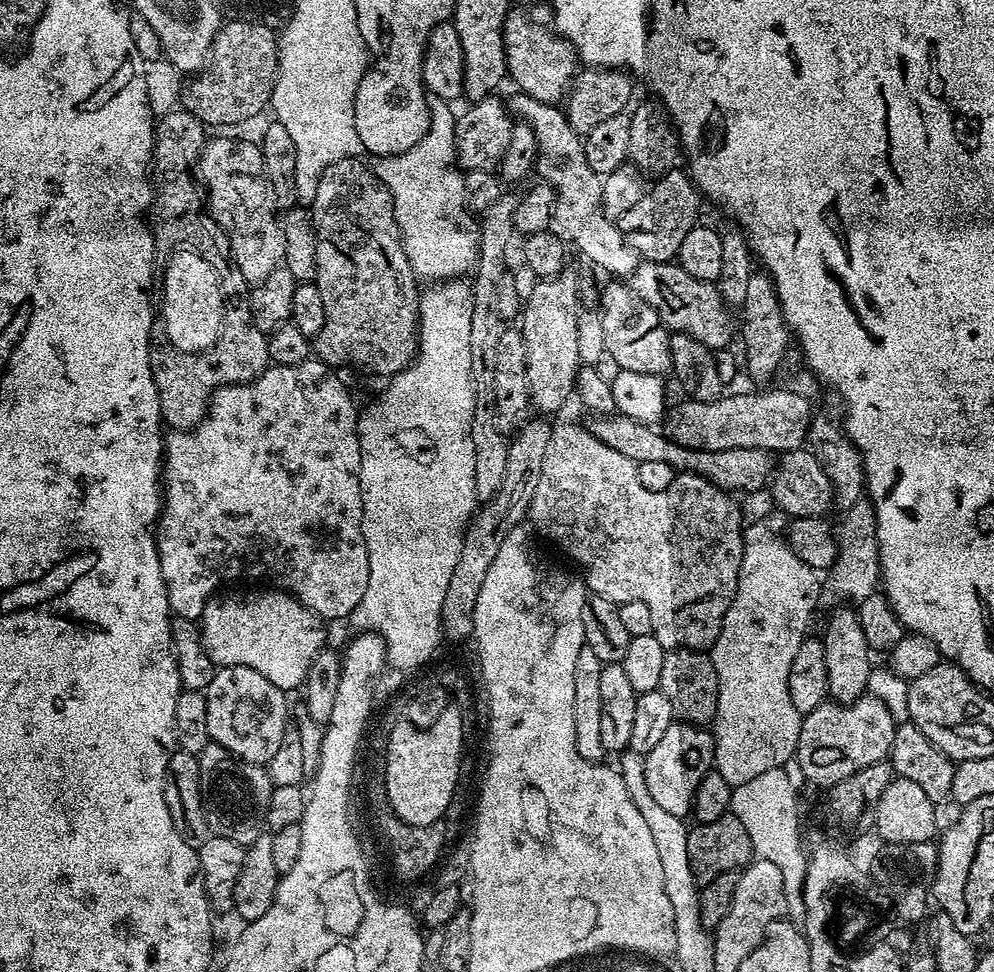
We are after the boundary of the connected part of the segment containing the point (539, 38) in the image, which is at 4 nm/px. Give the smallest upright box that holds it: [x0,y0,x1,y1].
[502,7,578,105]

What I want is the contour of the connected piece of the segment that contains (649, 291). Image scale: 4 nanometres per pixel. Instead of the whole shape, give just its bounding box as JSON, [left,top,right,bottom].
[630,262,734,350]

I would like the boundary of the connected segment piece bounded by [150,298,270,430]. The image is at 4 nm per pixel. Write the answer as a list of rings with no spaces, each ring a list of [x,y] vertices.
[[[240,298],[240,300],[231,301],[230,306],[225,307],[224,320],[221,326],[220,336],[217,338],[215,344],[203,352],[180,352],[180,362],[154,362],[150,360],[150,370],[152,371],[152,377],[154,378],[154,386],[158,390],[158,402],[160,403],[160,419],[169,429],[172,430],[187,430],[189,428],[196,427],[198,421],[203,420],[208,411],[208,402],[212,399],[212,394],[217,392],[220,388],[225,388],[227,384],[246,384],[249,380],[256,379],[265,368],[269,367],[270,361],[268,358],[268,337],[262,331],[258,330],[258,326],[254,326],[252,321],[252,309],[249,308],[247,299]]]

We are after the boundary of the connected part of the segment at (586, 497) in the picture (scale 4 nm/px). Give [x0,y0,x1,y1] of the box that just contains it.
[527,424,744,650]

